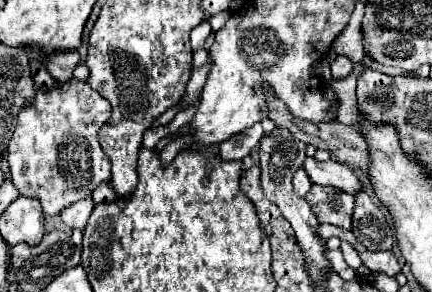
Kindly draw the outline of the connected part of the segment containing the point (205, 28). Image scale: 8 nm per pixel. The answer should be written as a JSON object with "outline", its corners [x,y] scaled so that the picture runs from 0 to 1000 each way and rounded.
{"outline":[[[470,72],[442,106],[440,147],[447,175],[472,164],[472,147],[488,106],[491,96],[481,72]]]}

